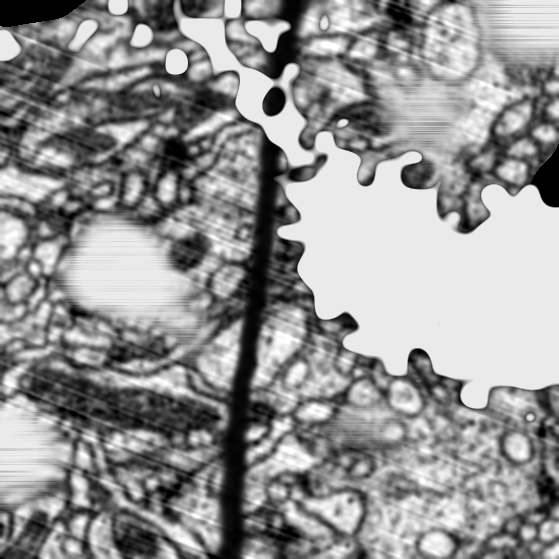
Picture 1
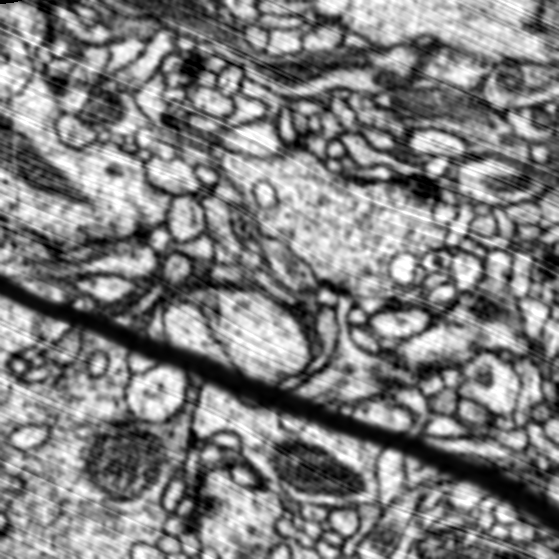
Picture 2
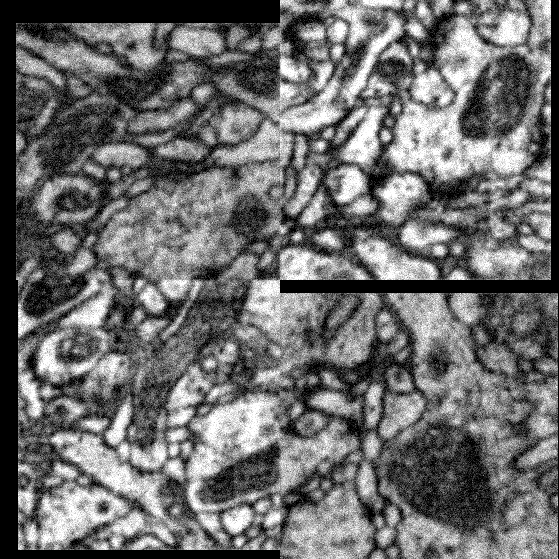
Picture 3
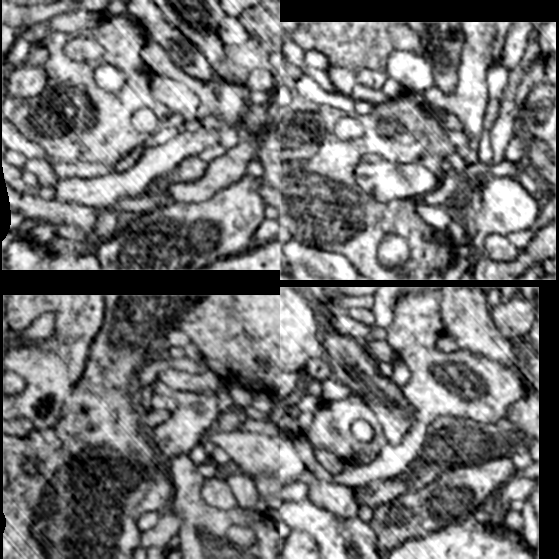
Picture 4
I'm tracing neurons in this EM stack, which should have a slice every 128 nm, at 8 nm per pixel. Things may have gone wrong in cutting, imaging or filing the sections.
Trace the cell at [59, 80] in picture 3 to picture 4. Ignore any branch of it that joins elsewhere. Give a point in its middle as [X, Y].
[514, 153]

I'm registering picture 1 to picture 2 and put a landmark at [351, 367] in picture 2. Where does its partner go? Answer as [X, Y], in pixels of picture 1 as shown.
[172, 386]

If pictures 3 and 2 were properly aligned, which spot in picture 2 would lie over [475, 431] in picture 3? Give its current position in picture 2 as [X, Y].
[77, 426]

